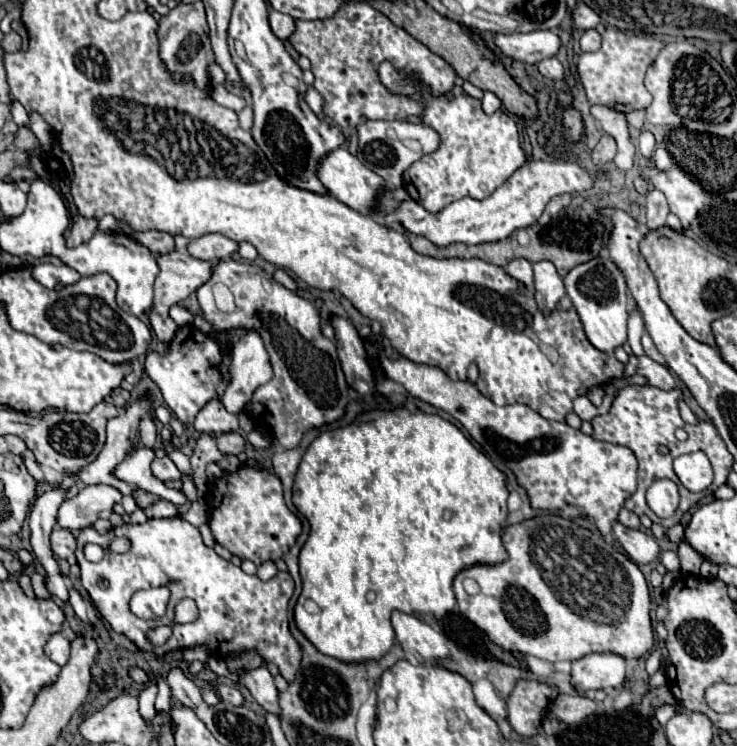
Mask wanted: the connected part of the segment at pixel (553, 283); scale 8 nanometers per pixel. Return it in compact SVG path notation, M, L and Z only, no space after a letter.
M549 260L535 262L533 270L535 270L535 300L541 312L549 314L565 294L563 280Z

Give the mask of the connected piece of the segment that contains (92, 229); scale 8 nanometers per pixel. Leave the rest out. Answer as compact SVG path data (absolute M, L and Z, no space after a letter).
M73 216L75 218L75 222L71 224L71 232L69 232L69 236L67 236L67 246L69 248L75 248L75 246L79 246L79 244L83 244L83 242L87 242L87 240L91 240L93 238L93 234L97 232L97 220L89 220L89 218L83 218L83 216Z

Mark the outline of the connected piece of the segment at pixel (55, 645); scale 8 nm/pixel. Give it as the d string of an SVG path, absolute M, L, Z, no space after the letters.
M53 634L45 646L45 654L55 664L65 666L65 662L69 660L69 640L65 640L61 634Z

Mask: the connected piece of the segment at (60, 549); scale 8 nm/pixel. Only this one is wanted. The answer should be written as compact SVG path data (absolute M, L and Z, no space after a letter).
M55 528L51 534L51 548L59 558L65 560L75 560L75 550L77 550L77 538L73 532L65 528Z

